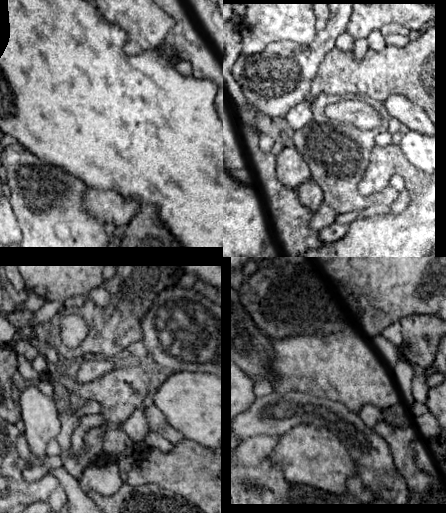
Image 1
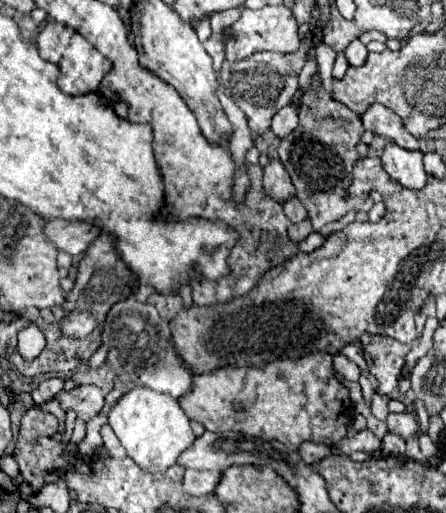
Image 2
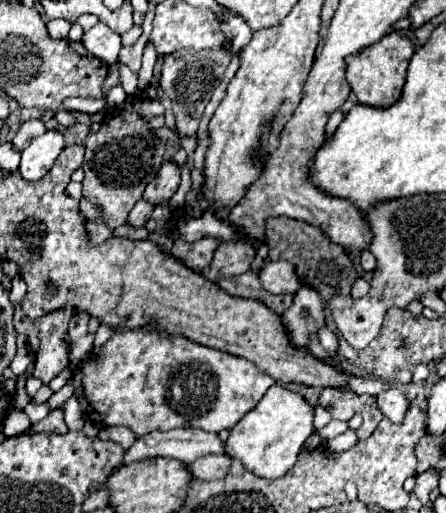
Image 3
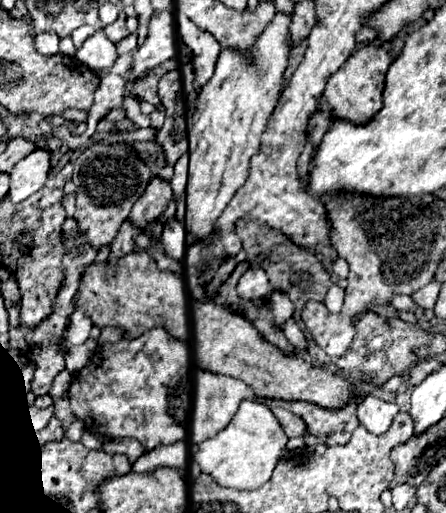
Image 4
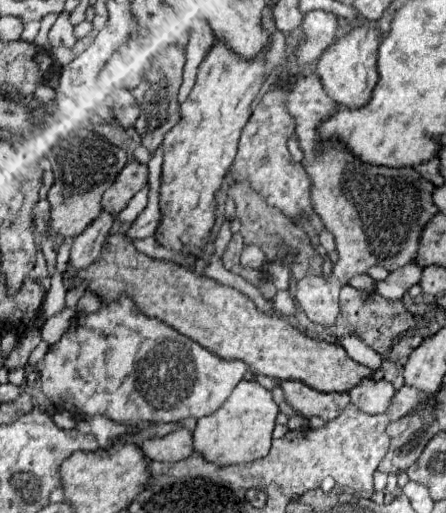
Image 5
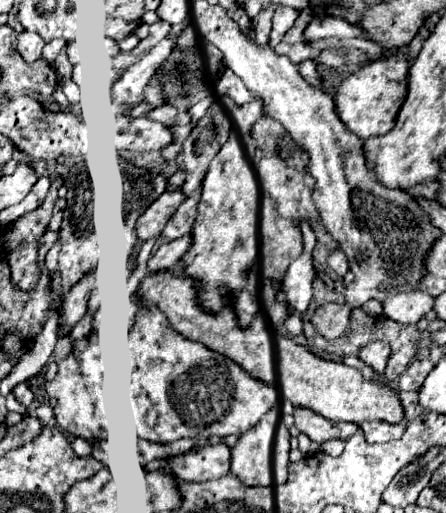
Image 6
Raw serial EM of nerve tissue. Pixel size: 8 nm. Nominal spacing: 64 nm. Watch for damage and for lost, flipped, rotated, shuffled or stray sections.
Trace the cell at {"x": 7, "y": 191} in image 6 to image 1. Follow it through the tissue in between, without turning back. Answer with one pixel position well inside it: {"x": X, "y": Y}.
{"x": 426, "y": 153}

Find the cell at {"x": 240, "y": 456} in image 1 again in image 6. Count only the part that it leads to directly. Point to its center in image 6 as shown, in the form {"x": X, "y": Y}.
{"x": 212, "y": 462}

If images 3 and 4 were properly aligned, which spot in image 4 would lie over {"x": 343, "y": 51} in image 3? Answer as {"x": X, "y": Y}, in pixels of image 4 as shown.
{"x": 320, "y": 59}

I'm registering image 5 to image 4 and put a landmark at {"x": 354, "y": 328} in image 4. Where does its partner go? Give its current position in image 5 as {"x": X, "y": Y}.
{"x": 347, "y": 304}

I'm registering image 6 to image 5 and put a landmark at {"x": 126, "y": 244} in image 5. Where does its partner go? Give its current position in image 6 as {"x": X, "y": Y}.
{"x": 160, "y": 264}

